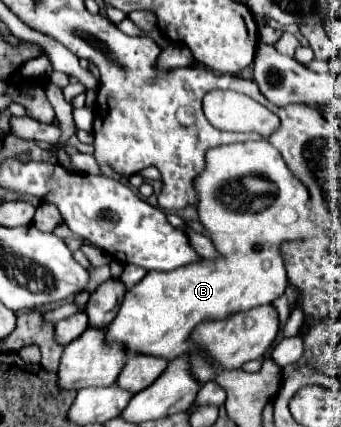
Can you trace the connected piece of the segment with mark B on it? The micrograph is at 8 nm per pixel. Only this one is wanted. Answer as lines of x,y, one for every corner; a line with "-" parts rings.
267,140
211,148
207,152
207,168
199,176
195,188
199,192
197,212
201,224
205,224
215,248
223,252
223,260
201,260
199,264
189,264
187,268
177,268
173,272
149,272
135,288
127,290
115,316
115,324
111,322
105,330
105,342
123,344
129,356
145,354
171,362
193,348
187,340
197,324
205,320
225,320
235,312
249,312
251,308
271,304
283,294
287,282
279,244
285,240
315,236
307,206
309,192
299,180
295,180
295,176
291,176
281,154

